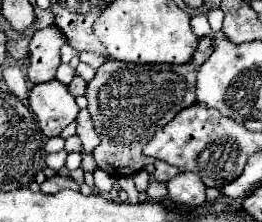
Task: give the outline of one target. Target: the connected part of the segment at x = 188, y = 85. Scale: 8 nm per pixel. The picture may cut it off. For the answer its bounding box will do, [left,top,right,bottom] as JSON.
[87,36,213,180]

